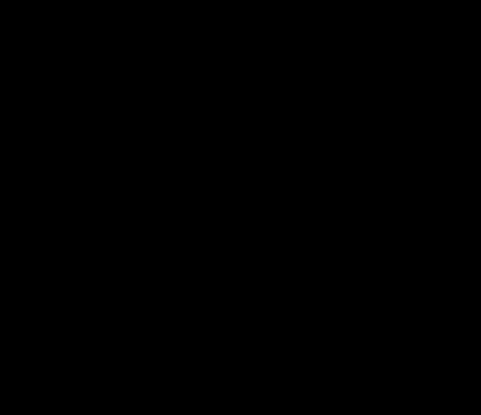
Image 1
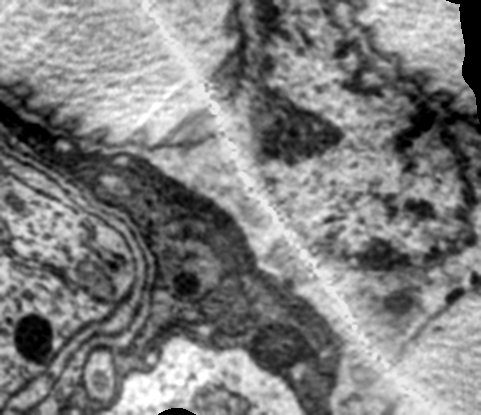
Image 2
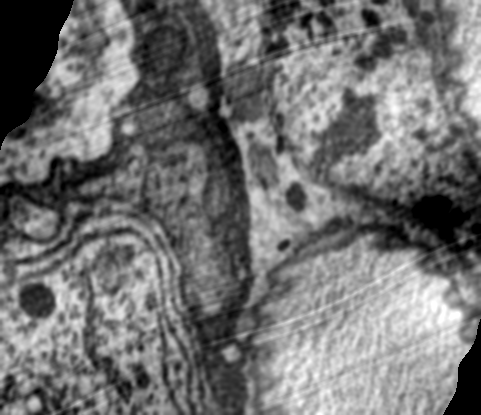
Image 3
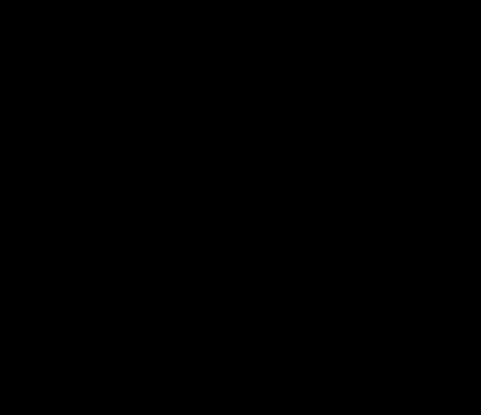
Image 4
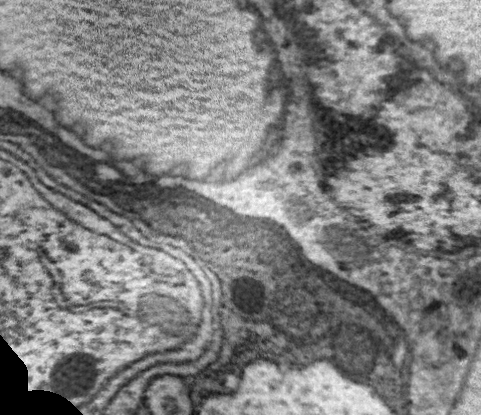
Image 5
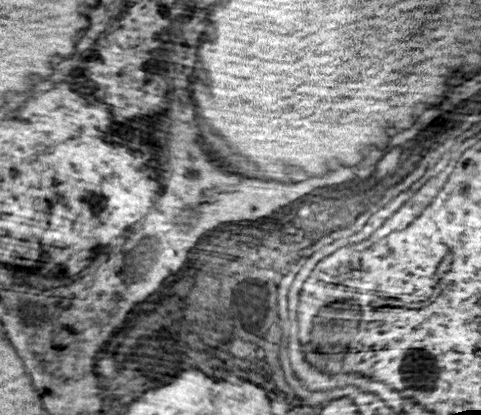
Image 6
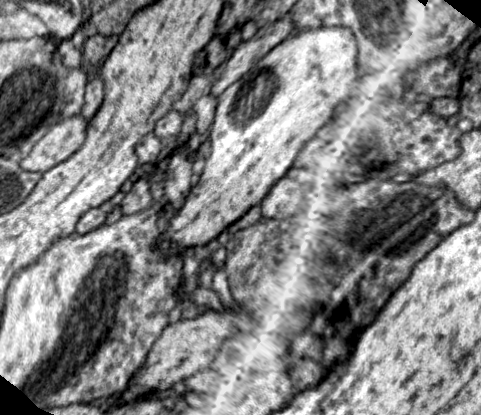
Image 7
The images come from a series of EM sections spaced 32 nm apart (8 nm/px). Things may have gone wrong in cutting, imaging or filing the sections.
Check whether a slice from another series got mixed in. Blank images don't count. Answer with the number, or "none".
7

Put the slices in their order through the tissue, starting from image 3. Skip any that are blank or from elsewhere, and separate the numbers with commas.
3, 2, 5, 6

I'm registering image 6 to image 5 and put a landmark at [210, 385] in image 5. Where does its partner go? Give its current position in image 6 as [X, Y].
[298, 411]

